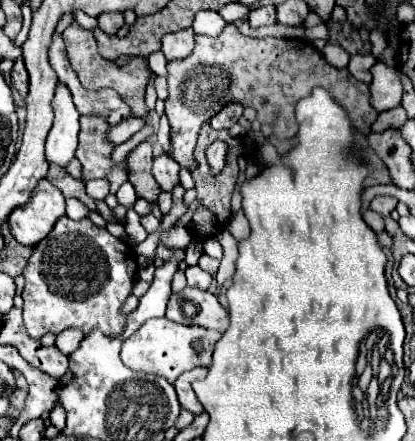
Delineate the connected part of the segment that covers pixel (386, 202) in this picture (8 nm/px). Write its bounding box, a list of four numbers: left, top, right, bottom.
[370,196,398,216]

